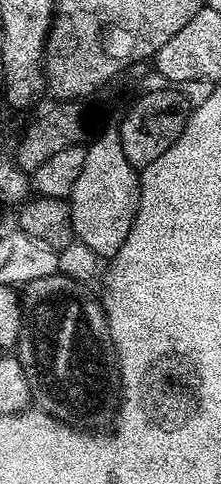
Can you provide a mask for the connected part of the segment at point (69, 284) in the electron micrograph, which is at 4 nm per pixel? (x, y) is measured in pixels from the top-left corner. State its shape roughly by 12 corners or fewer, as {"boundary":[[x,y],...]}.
{"boundary":[[63,274],[20,290],[33,405],[98,428],[120,401],[106,311]]}

